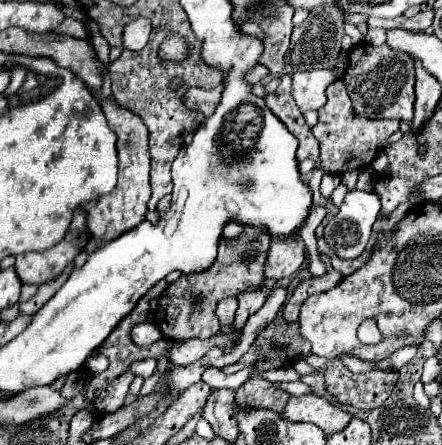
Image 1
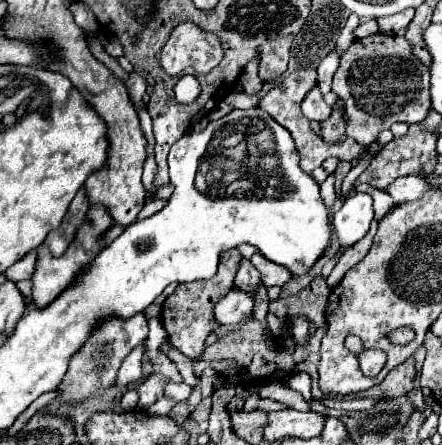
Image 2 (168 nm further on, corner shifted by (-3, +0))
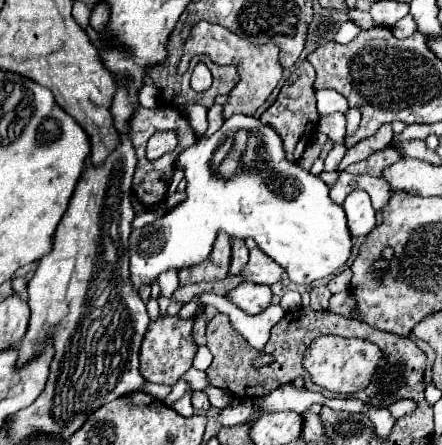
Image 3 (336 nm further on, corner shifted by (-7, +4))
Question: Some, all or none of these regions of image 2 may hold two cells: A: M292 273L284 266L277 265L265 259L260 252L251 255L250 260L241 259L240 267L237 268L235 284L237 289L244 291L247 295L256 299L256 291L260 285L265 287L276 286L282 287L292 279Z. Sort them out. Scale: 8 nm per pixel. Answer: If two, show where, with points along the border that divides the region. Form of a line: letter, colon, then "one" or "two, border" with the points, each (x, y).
A: two, border (249, 260), (259, 273), (260, 280), (263, 283)

